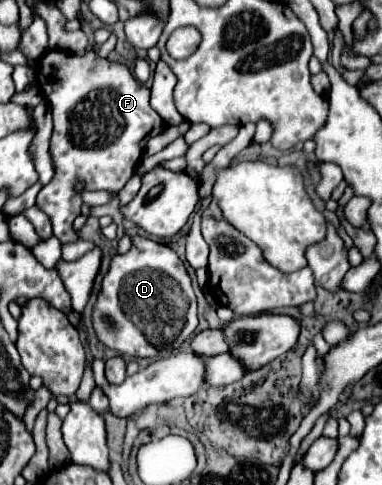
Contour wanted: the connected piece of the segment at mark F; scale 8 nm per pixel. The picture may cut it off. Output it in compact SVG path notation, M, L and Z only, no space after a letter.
M49 50L37 64L37 82L43 90L45 100L53 108L53 136L51 136L51 160L55 176L37 194L37 208L41 208L53 224L53 234L61 242L75 242L77 234L73 230L73 220L81 214L82 200L73 192L75 178L85 180L85 190L111 190L119 192L125 182L135 174L135 166L143 156L149 138L161 134L167 124L149 104L149 88L139 84L125 64L111 64L107 60L95 58L95 52L85 56L65 54Z

